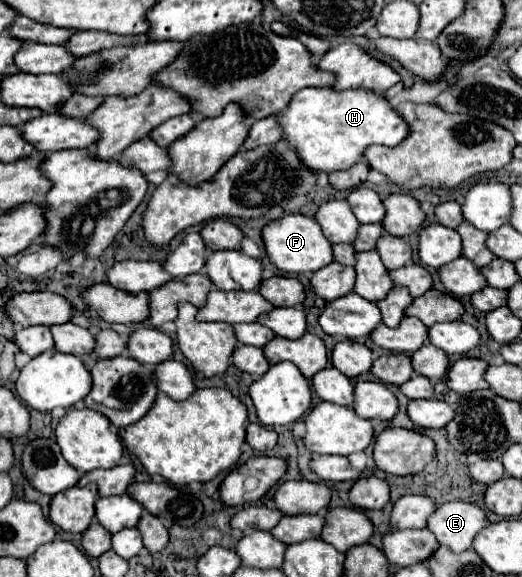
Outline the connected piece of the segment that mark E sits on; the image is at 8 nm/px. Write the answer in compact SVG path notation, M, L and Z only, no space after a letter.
M453 500L453 502L445 502L441 504L433 514L431 520L427 522L427 528L437 536L439 544L449 546L453 552L465 552L473 546L475 536L487 526L487 514L483 508L479 508L473 502L463 502L463 500Z

